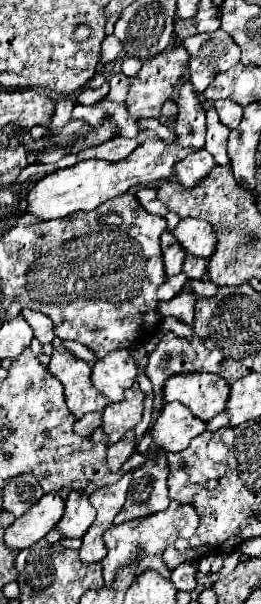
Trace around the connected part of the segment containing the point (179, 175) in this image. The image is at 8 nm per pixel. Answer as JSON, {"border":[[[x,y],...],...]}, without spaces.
{"border":[[[206,149],[196,151],[176,165],[176,179],[184,187],[196,187],[198,183],[202,183],[202,179],[206,179],[206,175],[214,169],[214,165],[216,161]]]}

